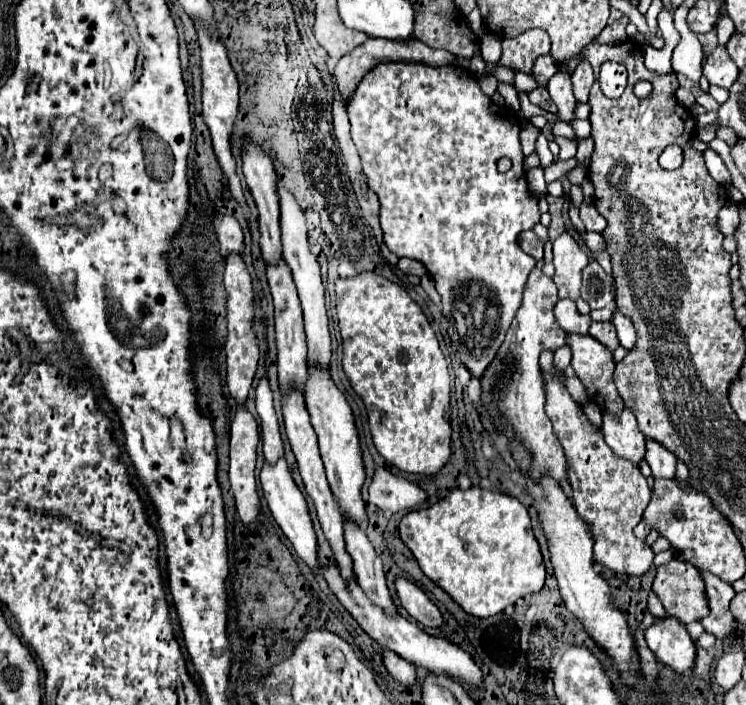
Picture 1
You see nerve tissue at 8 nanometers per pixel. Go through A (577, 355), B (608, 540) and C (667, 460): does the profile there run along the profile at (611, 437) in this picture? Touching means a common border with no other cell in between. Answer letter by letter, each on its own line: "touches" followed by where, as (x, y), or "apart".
A: touches (614, 413)
B: touches (614, 450)
C: touches (645, 448)

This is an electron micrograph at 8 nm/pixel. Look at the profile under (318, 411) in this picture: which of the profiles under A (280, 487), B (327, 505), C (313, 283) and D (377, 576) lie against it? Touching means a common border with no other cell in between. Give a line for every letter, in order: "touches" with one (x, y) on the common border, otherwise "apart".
A: apart
B: touches (320, 455)
C: touches (316, 364)
D: touches (353, 520)

